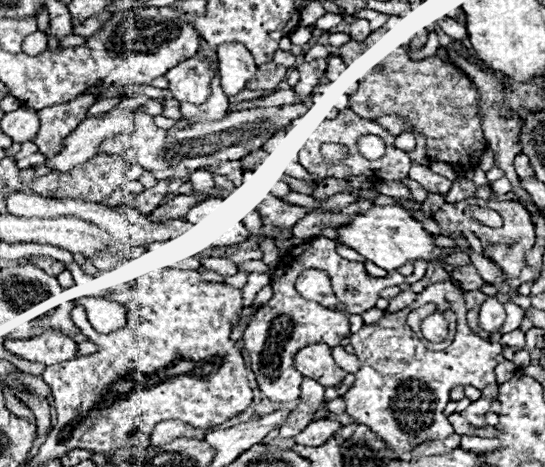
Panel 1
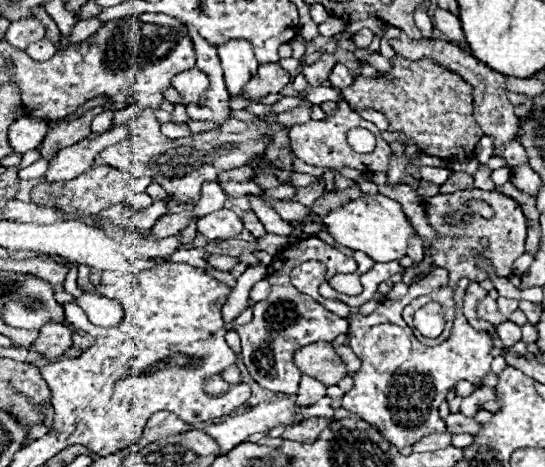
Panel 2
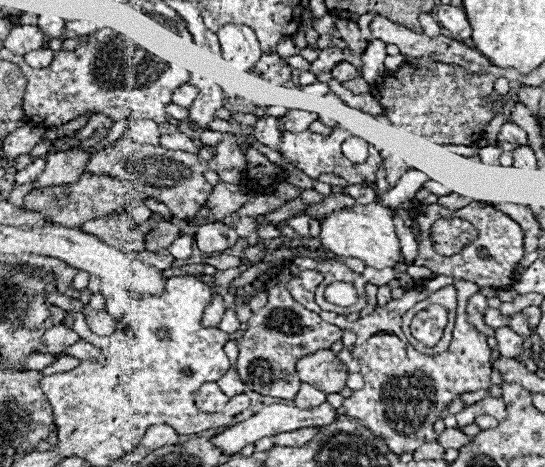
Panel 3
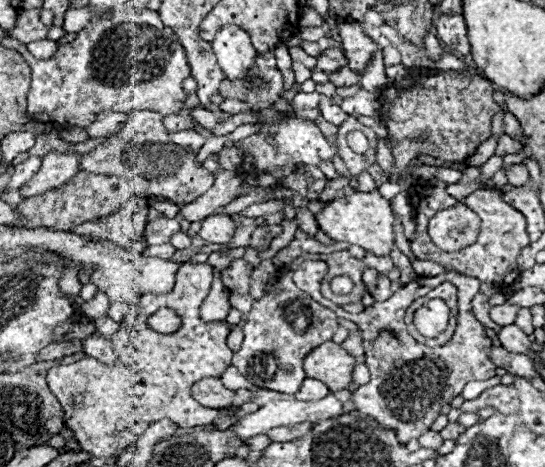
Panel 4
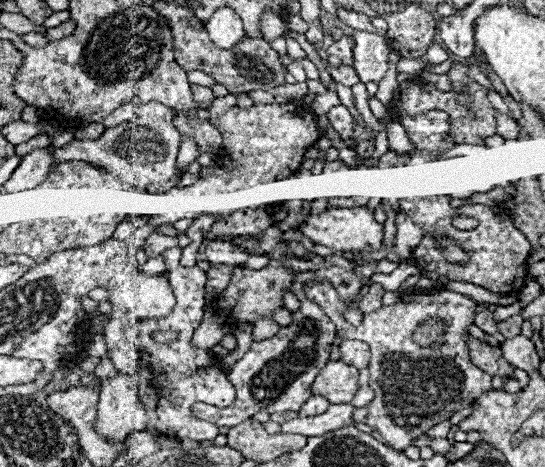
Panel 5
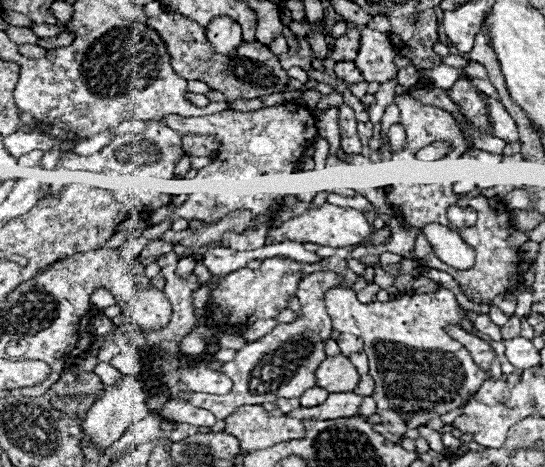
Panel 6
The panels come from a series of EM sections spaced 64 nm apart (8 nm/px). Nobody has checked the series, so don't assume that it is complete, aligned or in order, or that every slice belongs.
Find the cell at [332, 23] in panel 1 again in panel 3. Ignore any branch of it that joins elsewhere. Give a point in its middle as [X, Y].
[326, 25]

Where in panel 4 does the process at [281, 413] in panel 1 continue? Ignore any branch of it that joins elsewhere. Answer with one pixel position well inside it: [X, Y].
[281, 413]

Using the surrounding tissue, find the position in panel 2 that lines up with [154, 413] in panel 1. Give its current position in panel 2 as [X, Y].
[147, 404]

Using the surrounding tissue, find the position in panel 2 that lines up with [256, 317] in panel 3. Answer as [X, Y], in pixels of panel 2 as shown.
[259, 306]

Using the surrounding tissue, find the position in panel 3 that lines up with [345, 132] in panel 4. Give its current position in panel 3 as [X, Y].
[342, 140]

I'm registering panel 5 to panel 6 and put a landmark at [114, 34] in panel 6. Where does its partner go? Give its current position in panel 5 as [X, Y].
[113, 22]

